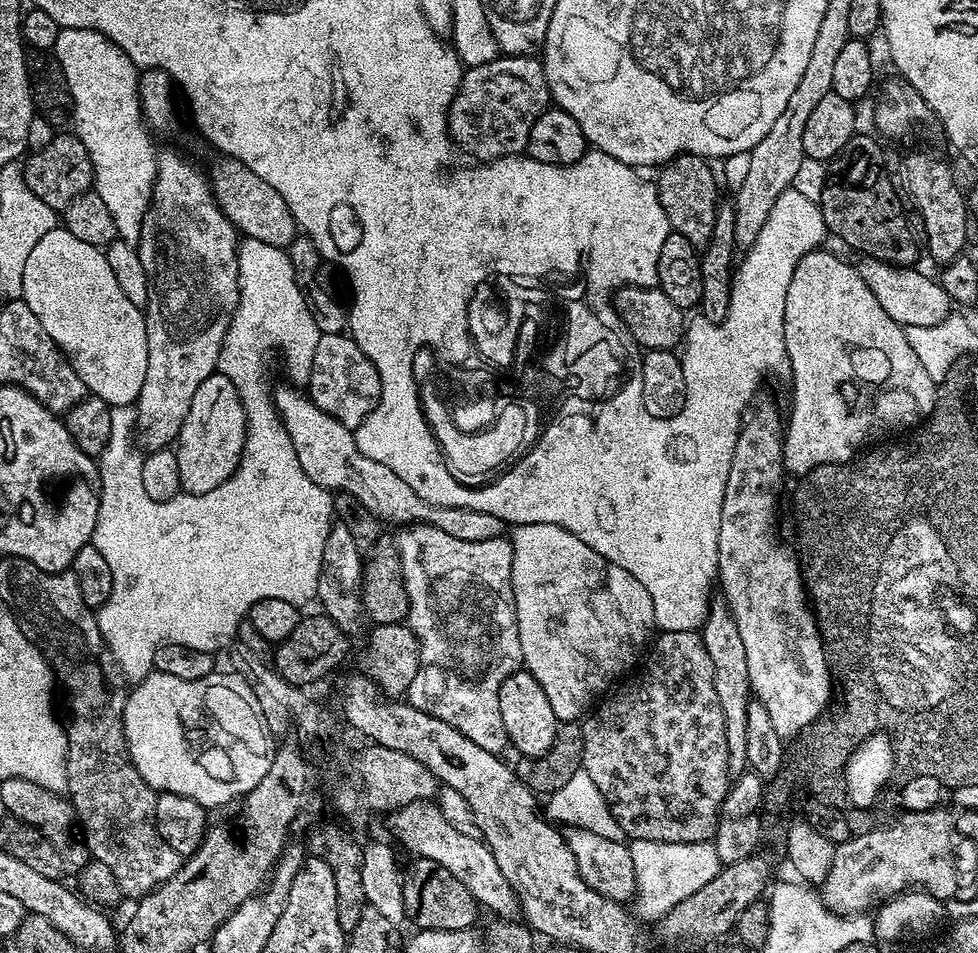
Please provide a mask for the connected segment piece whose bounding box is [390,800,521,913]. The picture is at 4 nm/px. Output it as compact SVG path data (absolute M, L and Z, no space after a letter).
M432 800L408 803L397 809L390 819L392 819L392 832L395 838L414 853L415 857L433 860L438 862L441 868L449 868L455 872L458 879L467 883L470 894L474 897L483 898L492 895L482 900L483 907L485 904L488 908L505 908L508 912L521 911L520 898L515 894L509 895L508 882L504 879L502 870L498 870L498 862L491 860L492 852L488 845L483 839L467 836L455 829L441 810L439 803Z

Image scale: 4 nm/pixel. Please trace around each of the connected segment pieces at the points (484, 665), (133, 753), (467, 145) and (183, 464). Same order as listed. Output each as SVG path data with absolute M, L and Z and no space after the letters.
M409 524L399 529L394 539L396 549L400 552L402 562L402 578L408 595L408 619L406 621L412 629L416 639L420 642L420 669L414 674L414 682L410 682L406 693L406 699L418 710L430 714L434 718L442 718L454 730L466 734L474 746L482 746L482 750L503 753L503 748L508 744L508 735L502 722L502 710L500 709L500 687L506 677L521 667L523 661L522 643L519 641L518 622L516 621L515 594L512 592L512 546L508 538L503 535L486 538L480 542L462 542L462 538L454 538L454 534L446 534L446 530L438 530L433 524Z
M153 670L133 688L136 689L131 689L128 692L128 701L124 711L124 737L128 743L128 757L138 770L138 774L142 774L144 781L155 788L157 793L173 792L174 794L182 794L186 798L194 798L194 802L203 804L205 809L210 809L222 802L239 800L247 796L250 790L254 790L254 786L258 786L258 782L262 782L266 770L270 770L270 762L276 756L277 741L274 739L272 731L268 729L268 720L262 714L258 698L255 697L254 688L236 672L215 670L208 677L198 678L197 681L183 681L182 678L174 677L173 674Z
M497 55L495 60L486 62L482 66L474 66L468 68L464 73L464 78L460 82L460 89L456 92L456 97L452 100L452 105L448 108L448 135L452 137L453 145L457 149L465 148L470 155L473 156L473 161L487 162L489 160L499 160L501 158L516 158L521 155L528 147L528 139L530 138L530 130L534 126L534 122L543 112L549 107L550 93L548 91L548 83L544 77L544 65L535 55L531 56L505 56Z
M219 374L206 378L194 394L194 402L190 402L190 414L186 414L186 422L182 422L175 449L181 489L206 494L222 486L240 465L247 433L246 414L234 382Z

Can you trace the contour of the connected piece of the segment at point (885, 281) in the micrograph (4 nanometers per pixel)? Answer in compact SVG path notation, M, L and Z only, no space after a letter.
M863 257L861 261L856 266L859 276L870 286L871 293L886 310L886 314L903 327L940 325L951 315L953 301L937 279L931 279L912 266L892 265L872 257Z

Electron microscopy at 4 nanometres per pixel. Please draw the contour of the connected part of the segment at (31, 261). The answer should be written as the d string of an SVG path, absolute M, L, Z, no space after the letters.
M63 226L51 228L46 234L42 234L42 238L38 238L34 250L30 250L30 258L26 258L22 276L22 298L28 303L30 310L34 310L34 318L38 318L38 322L42 322L42 330L46 330L46 334L50 334L50 338L54 338L54 342L64 351L65 358L72 363L72 369L76 371L78 378L82 378L85 389L91 395L102 398L112 408L135 405L142 390L142 382L146 382L148 335L146 334L144 312L138 306L134 306L134 302L130 302L130 298L126 298L126 294L122 292L122 286L118 286L118 278L114 278L114 270L110 270L107 255L101 249L95 248L90 242L82 242L82 238L74 238L74 234L70 234L68 228Z

